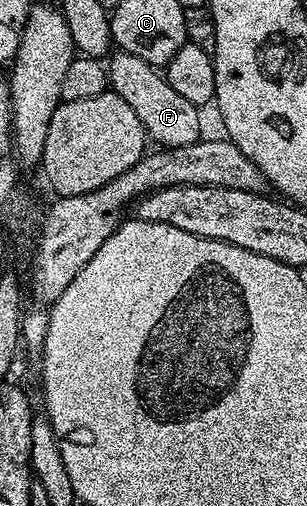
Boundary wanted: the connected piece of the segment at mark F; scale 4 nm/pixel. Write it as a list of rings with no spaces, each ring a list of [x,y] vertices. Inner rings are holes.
[[[117,50],[107,60],[106,66],[110,90],[118,97],[122,97],[122,101],[126,101],[130,109],[134,109],[138,121],[142,121],[145,136],[151,142],[153,139],[161,148],[171,149],[185,147],[201,138],[201,108],[186,101],[186,97],[181,97],[174,90],[174,85],[170,85],[167,78],[152,64],[142,61],[142,57],[134,57],[134,53]]]

